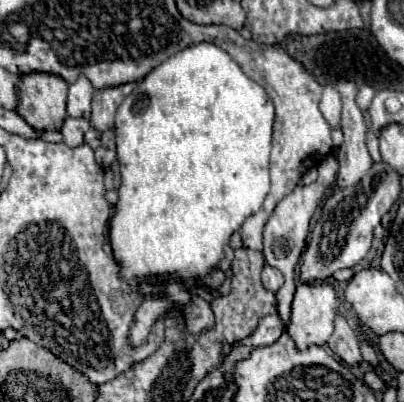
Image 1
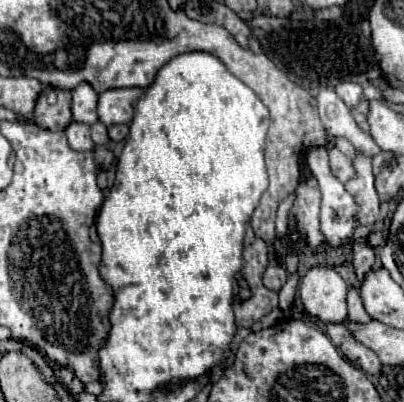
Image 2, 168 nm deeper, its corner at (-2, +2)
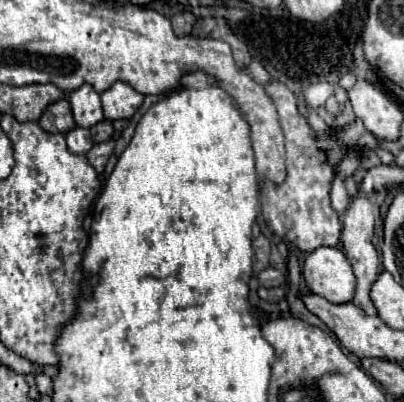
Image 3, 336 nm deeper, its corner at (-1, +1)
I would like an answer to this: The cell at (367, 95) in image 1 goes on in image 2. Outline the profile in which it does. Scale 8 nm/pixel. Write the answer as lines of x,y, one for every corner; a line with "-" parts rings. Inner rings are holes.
342,83
338,87
334,87
334,91
338,93
338,97
348,105
348,107
356,107
360,97
362,97
362,87
354,85
354,83

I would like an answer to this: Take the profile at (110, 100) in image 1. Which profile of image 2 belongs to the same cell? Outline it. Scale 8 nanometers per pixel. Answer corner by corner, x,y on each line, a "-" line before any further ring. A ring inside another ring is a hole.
108,89
98,99
98,117
110,127
116,123
130,123
134,115
134,101
140,99
144,89

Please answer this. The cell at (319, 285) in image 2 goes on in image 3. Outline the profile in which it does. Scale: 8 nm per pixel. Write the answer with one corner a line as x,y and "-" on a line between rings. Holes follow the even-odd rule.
317,248
303,264
307,290
333,304
351,302
355,292
355,276
349,260
339,248

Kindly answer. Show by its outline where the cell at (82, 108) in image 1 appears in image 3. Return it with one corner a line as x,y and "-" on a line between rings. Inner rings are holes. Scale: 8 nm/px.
83,84
79,90
71,92
69,104
73,110
73,118
75,118
77,126
81,126
81,128
91,128
103,120
99,94
89,84

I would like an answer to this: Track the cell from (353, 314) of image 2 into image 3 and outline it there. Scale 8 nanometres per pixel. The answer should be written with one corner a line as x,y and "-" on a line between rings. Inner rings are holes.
355,196
347,208
347,212
343,214
343,232
341,232
341,244
343,244
343,250
345,250
345,256
349,258
351,266
353,266
353,272
355,272
355,280
357,280
357,286
355,286
355,296
353,296
353,304
359,306
361,310
365,310
369,316
375,316
377,310
369,298
369,290
371,290
371,284
377,280
379,276
379,256
377,256
377,250
375,246
371,244
371,238
373,238
373,230
375,230
375,204
367,198
367,196

